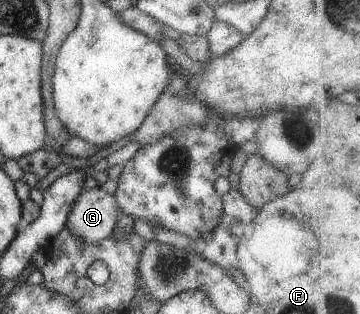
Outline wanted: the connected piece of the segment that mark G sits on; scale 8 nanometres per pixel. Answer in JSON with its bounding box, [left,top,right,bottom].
[65,186,122,243]

